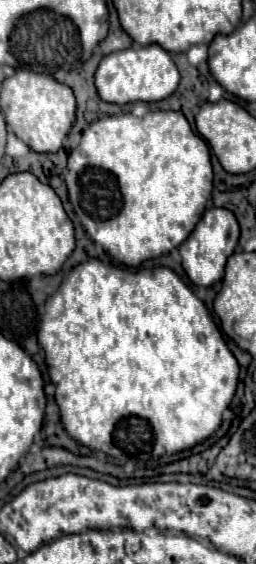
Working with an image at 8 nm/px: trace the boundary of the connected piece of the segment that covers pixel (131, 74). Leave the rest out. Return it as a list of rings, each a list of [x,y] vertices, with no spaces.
[[[130,46],[126,50],[112,52],[104,56],[94,74],[94,84],[100,100],[110,104],[128,104],[128,102],[158,102],[168,98],[178,86],[180,74],[170,54],[158,46]]]

